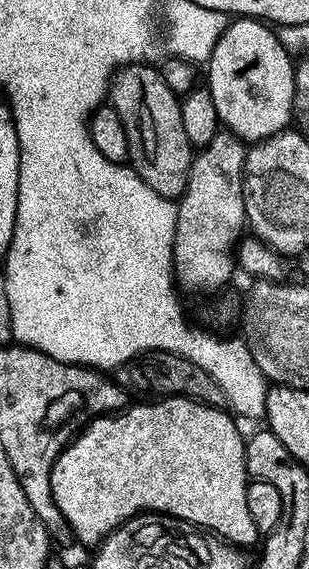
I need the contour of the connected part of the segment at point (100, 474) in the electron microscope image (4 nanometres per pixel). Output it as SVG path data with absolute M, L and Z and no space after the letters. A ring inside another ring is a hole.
M161 397L156 401L141 401L138 407L130 406L120 413L98 415L89 420L88 424L77 432L53 463L51 469L51 497L55 497L55 505L59 505L59 513L71 525L74 540L90 549L96 548L102 539L117 530L122 523L130 522L140 511L158 511L158 516L174 515L185 523L194 523L194 528L204 529L216 538L240 549L249 549L253 542L258 542L259 532L255 529L255 521L251 521L251 513L247 509L247 489L251 482L249 472L245 469L245 439L239 428L233 424L234 416L228 410L219 407L209 407L206 403L197 403L194 399L178 399L176 397Z

